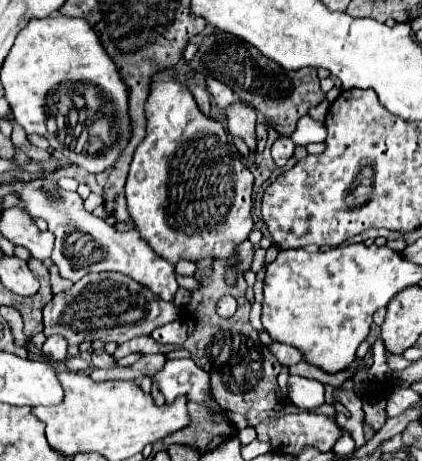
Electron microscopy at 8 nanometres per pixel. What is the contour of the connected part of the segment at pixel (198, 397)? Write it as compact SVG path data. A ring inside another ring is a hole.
M192 359L166 361L162 371L150 375L150 381L154 385L158 385L166 403L172 403L176 397L186 397L188 401L194 401L194 403L204 405L208 409L218 409L220 413L226 413L238 429L244 429L248 425L248 421L242 415L236 415L232 411L222 411L216 405L216 401L210 393L208 373L204 373L204 369L196 367Z

